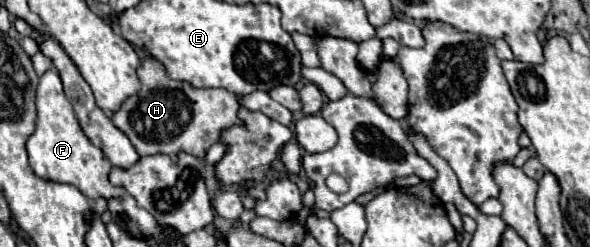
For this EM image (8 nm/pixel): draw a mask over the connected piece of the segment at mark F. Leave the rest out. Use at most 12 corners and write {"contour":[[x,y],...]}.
{"contour":[[56,70],[36,88],[30,168],[86,198],[120,200]]}

